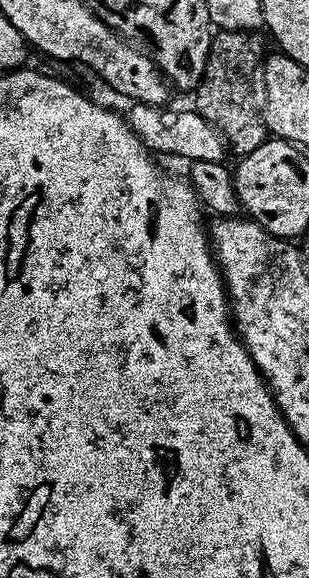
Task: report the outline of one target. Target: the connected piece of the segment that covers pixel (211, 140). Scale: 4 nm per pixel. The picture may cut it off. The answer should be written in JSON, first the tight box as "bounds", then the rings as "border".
{"bounds":[129,102,228,163],"border":[[[143,102],[133,103],[129,108],[130,127],[138,133],[138,139],[146,145],[147,150],[155,155],[175,154],[178,158],[186,158],[187,163],[227,161],[228,147],[222,141],[222,135],[197,110],[170,110],[166,106],[149,106]]]}

